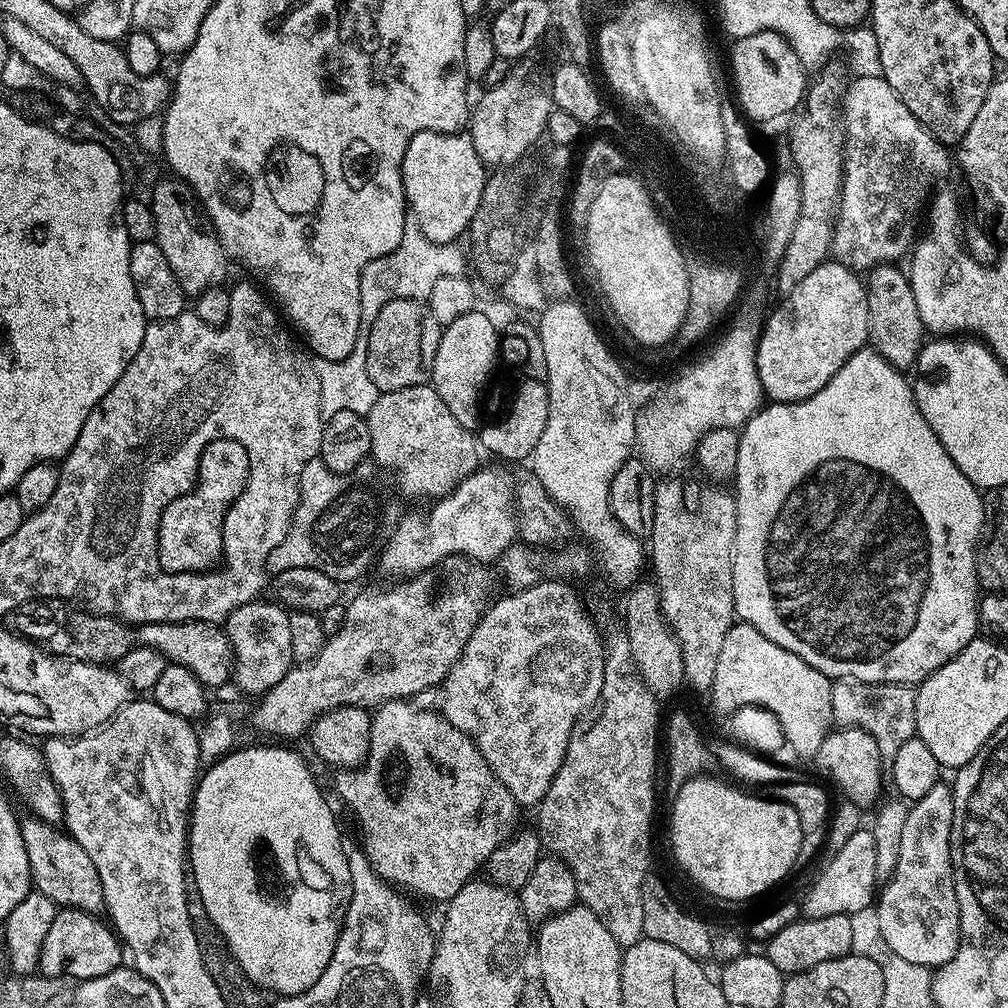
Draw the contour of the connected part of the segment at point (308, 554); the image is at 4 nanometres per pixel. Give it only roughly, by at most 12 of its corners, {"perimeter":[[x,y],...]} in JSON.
{"perimeter":[[314,459],[273,573],[341,582],[377,563],[402,509]]}

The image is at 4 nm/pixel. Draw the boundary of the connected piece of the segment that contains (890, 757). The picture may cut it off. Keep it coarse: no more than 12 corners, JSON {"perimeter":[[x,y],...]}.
{"perimeter":[[832,680],[832,723],[878,742],[881,773],[916,736],[916,688]]}

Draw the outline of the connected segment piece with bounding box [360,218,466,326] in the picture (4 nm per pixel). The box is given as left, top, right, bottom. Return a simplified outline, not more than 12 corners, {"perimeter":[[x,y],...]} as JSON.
{"perimeter":[[415,220],[360,279],[360,323],[395,300],[427,301],[465,275],[459,243],[430,242]]}

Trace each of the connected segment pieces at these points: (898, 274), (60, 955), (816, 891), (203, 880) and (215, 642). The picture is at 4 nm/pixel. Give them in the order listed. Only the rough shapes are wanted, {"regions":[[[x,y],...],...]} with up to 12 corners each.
{"regions":[[[907,271],[866,276],[870,347],[915,369],[926,329]],[[57,910],[39,975],[79,982],[121,967],[97,913]],[[861,826],[802,899],[807,919],[853,914],[878,892]],[[291,747],[199,777],[186,855],[257,989],[334,954],[349,853]],[[154,622],[139,643],[186,666],[215,690],[233,672],[232,643],[220,624]]]}

